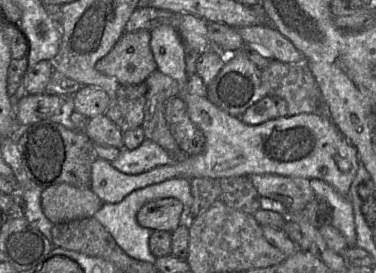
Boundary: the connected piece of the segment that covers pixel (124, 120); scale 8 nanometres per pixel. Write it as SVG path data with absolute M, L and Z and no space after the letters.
M145 82L137 85L120 85L114 96L110 96L105 116L123 133L140 127L144 120L147 91Z

